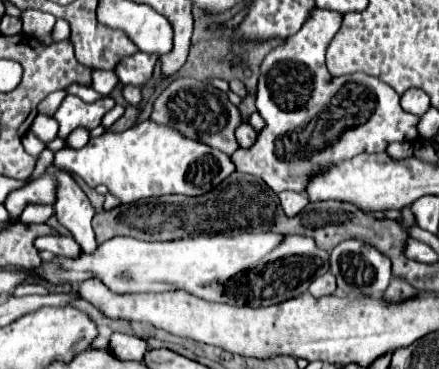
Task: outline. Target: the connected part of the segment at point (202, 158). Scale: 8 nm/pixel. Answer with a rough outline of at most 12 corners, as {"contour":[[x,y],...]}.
{"contour":[[143,121],[53,165],[123,203],[209,193],[229,155]]}

